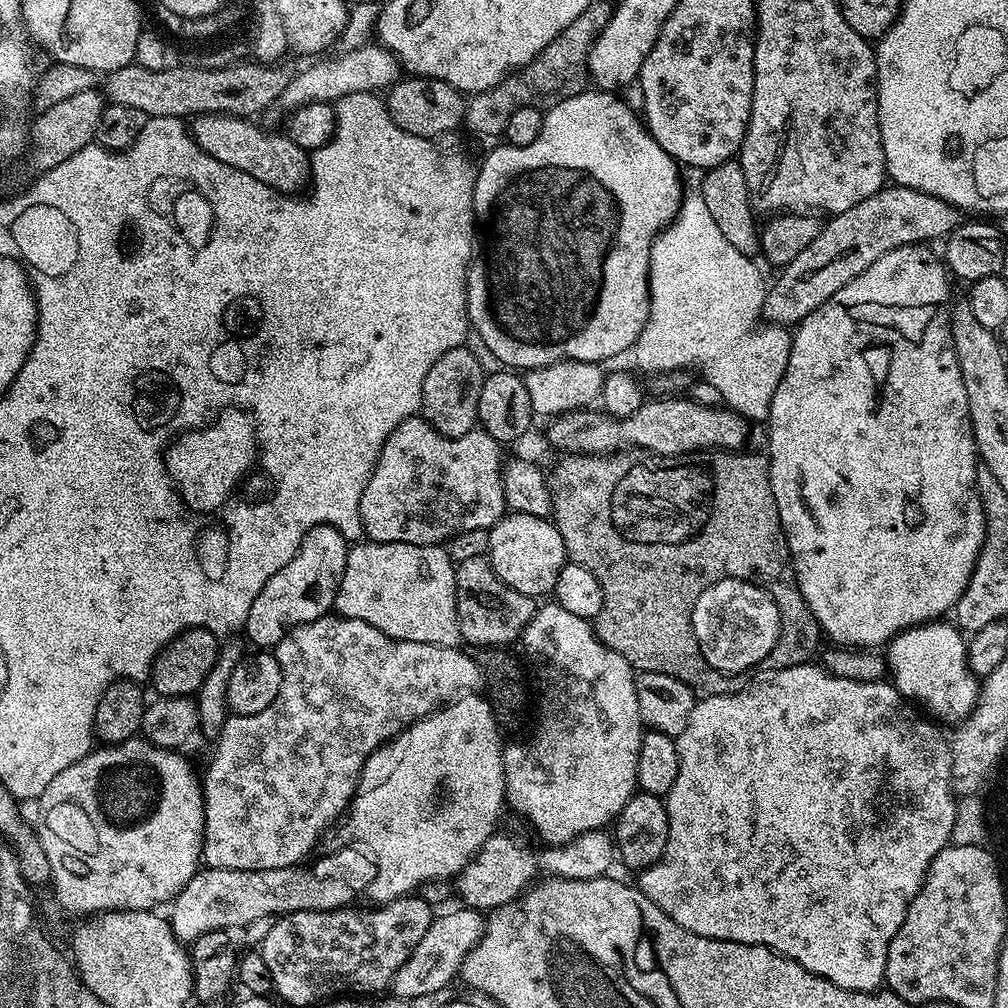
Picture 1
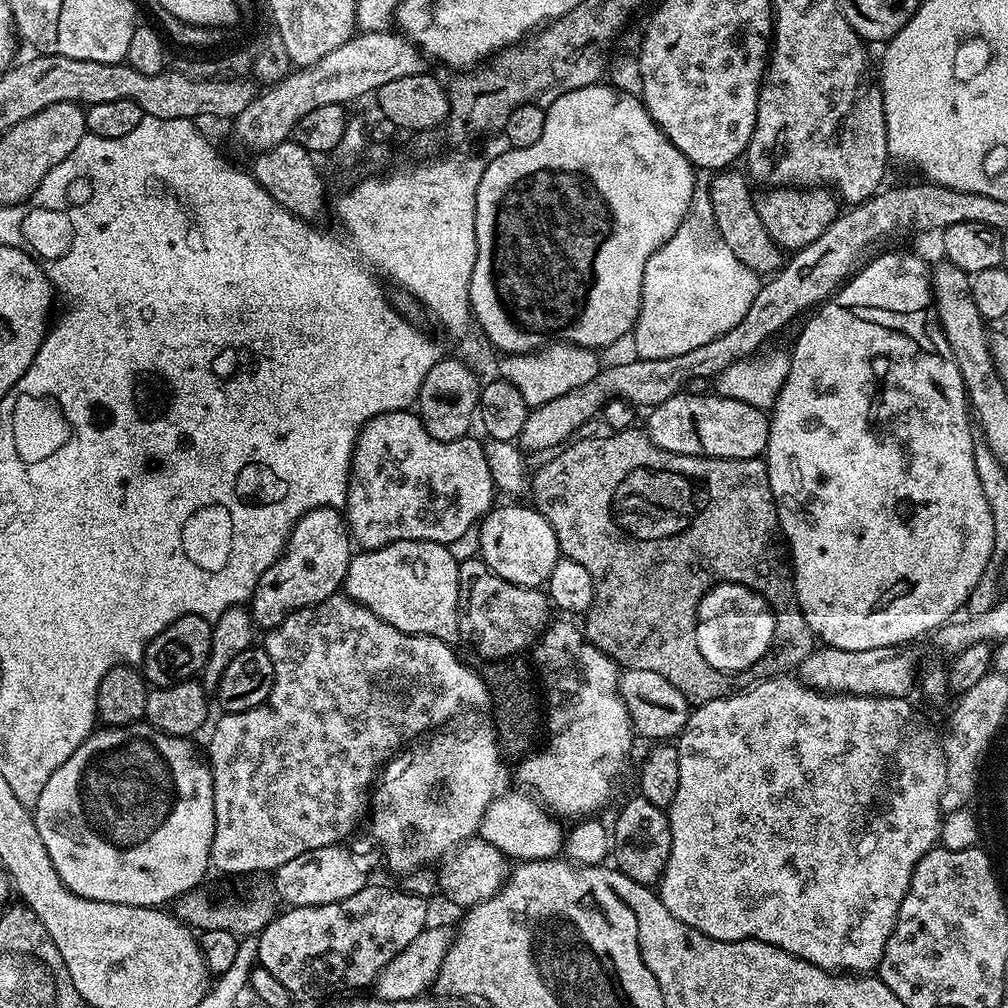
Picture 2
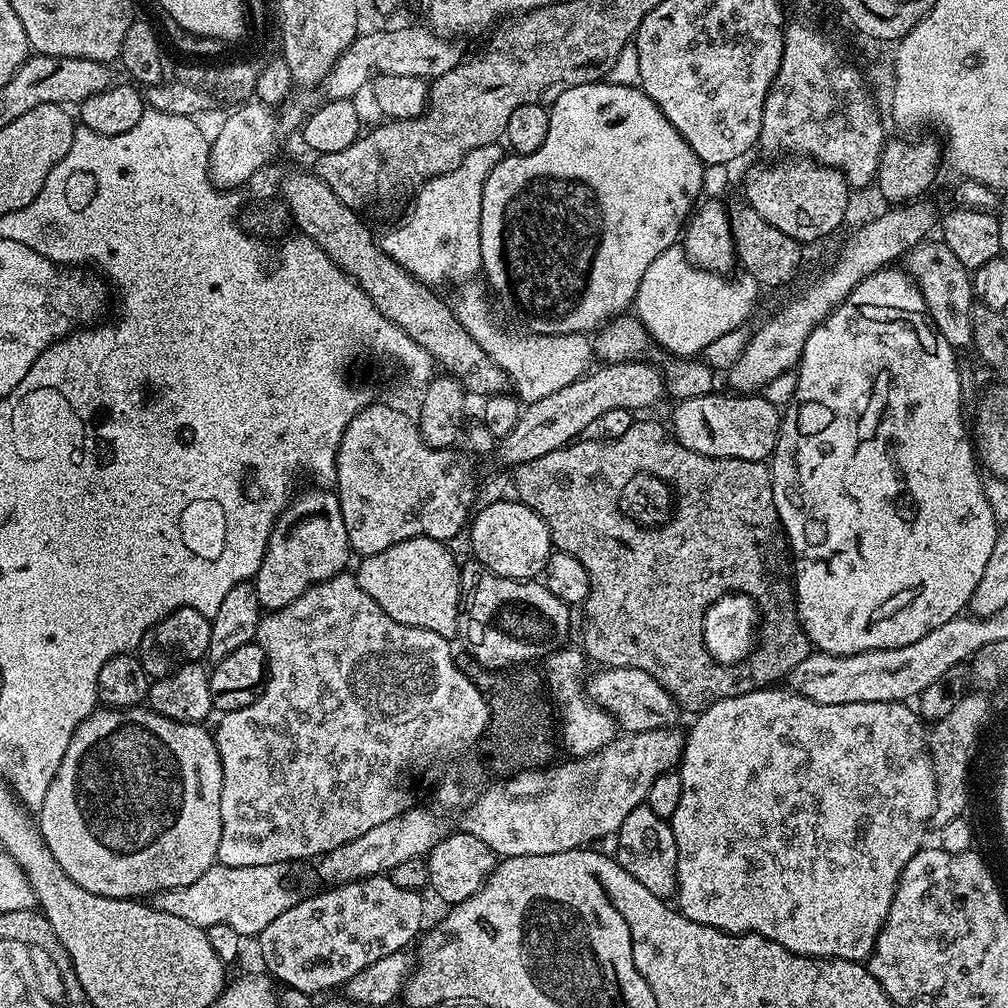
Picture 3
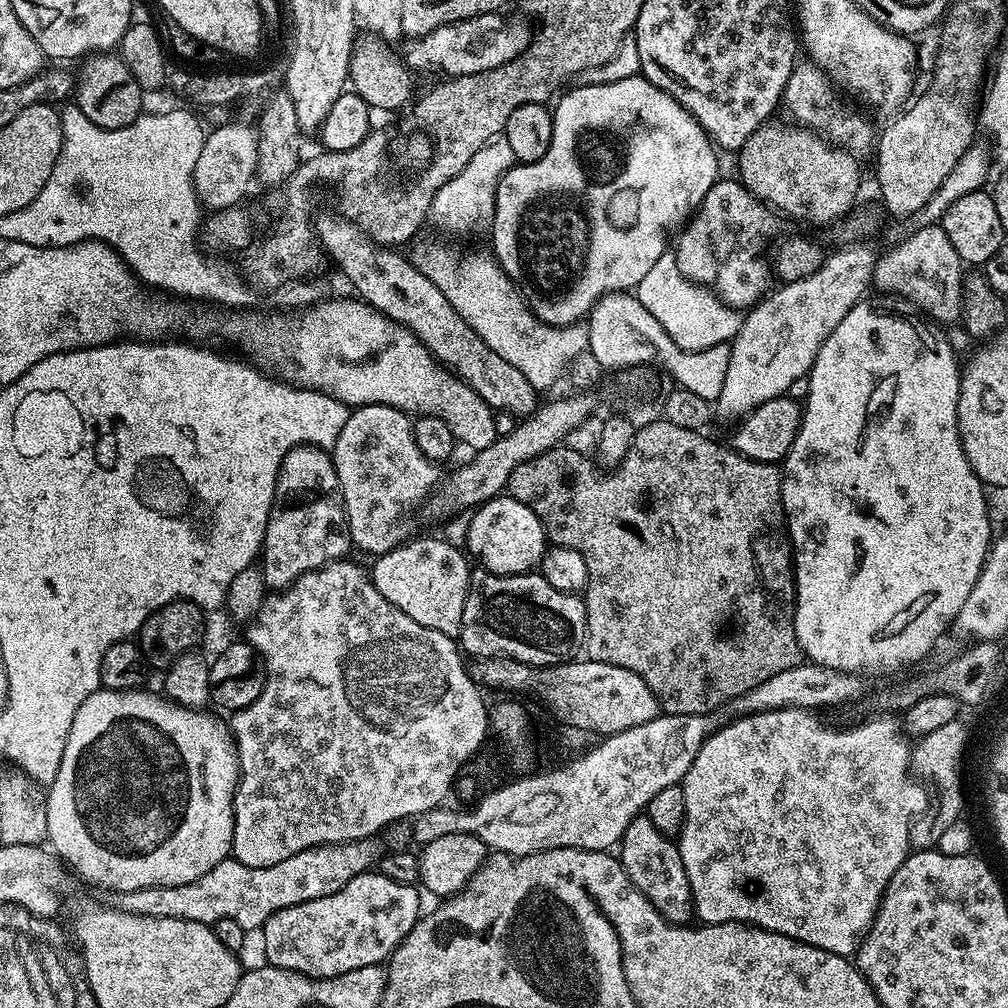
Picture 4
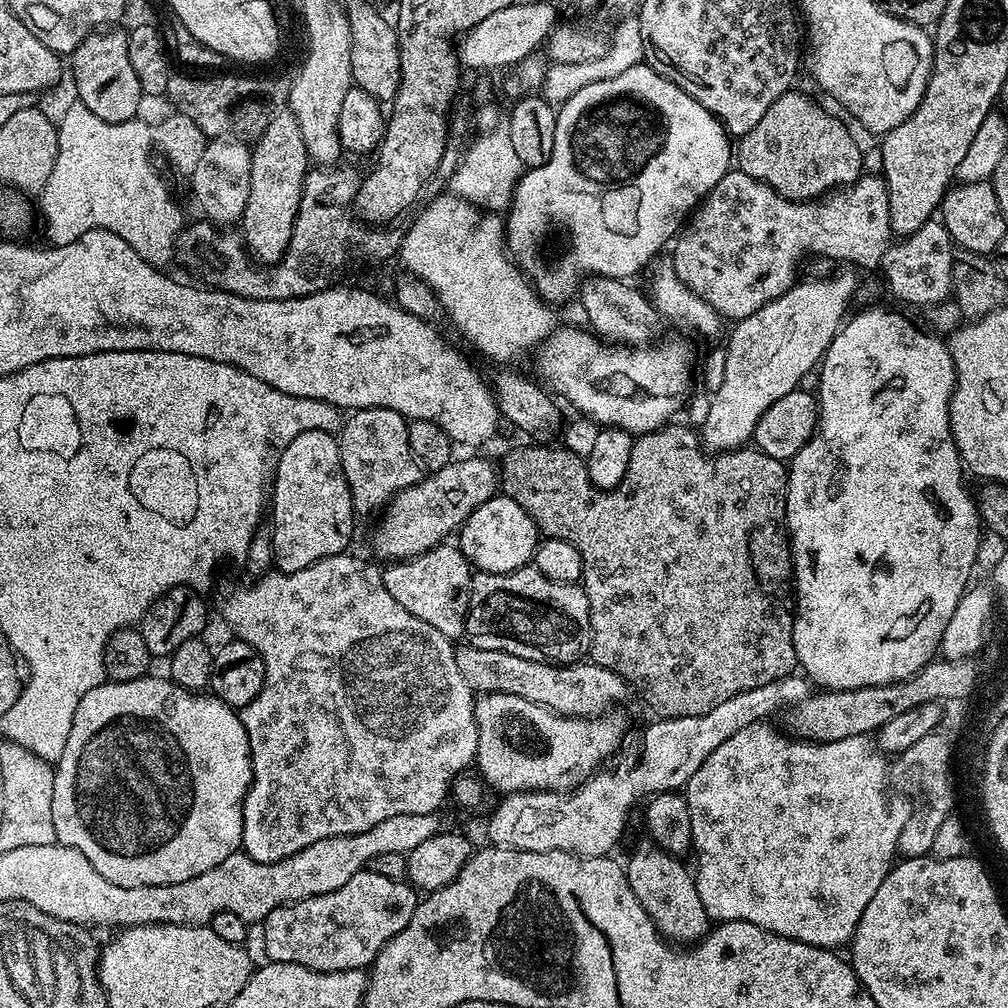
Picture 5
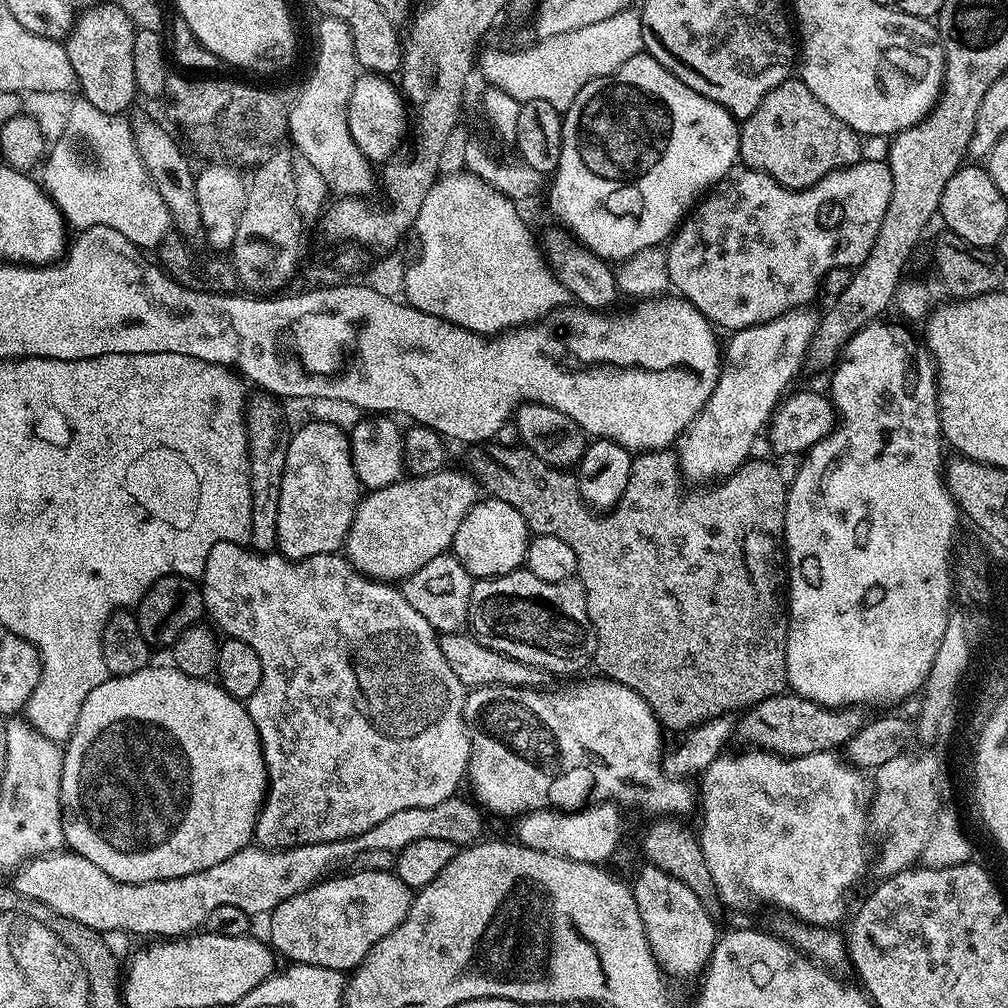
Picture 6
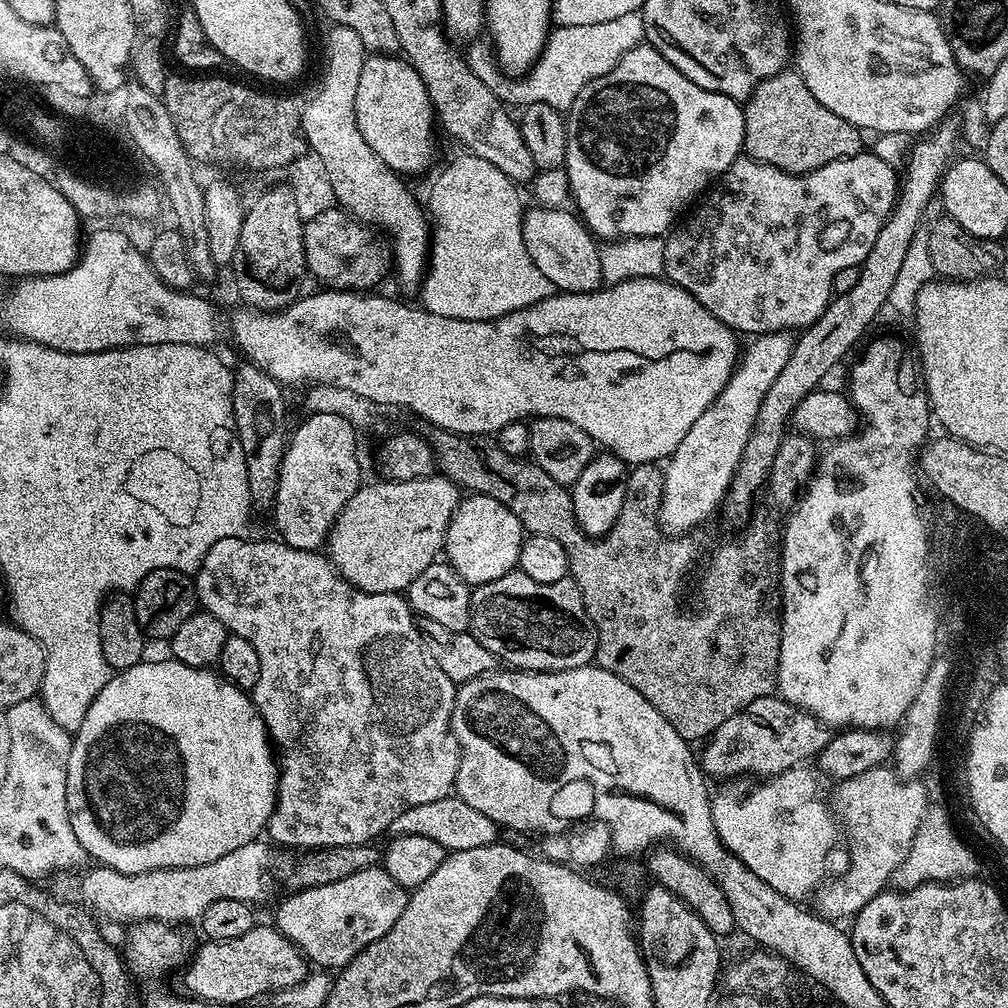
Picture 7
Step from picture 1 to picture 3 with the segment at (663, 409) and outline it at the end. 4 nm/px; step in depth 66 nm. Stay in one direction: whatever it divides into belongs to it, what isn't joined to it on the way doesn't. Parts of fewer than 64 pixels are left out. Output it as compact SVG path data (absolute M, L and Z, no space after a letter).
M764 394L718 395L679 401L672 412L671 435L703 456L767 461L780 437L781 409Z

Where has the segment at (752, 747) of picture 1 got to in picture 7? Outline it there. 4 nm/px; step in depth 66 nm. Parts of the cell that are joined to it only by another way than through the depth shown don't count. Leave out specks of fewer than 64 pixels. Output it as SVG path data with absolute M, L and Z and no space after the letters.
M801 766L761 779L749 792L741 791L736 785L739 783L725 783L717 792L715 789L712 796L712 817L720 841L732 855L758 874L766 886L774 886L778 894L797 902L803 901L803 896L811 897L829 879L830 873L841 867L839 848L840 844L842 848L842 828L829 801L820 797L819 779L821 777L815 767Z

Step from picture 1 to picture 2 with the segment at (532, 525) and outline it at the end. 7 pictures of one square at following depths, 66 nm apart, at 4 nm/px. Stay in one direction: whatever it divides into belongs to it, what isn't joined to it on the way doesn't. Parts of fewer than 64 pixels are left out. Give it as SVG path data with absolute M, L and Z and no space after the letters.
M508 502L505 508L493 507L492 511L480 521L479 559L498 578L506 578L506 582L514 582L518 586L540 588L547 585L550 570L560 561L560 547L556 532L546 522L544 515L535 507L523 508L520 502Z

